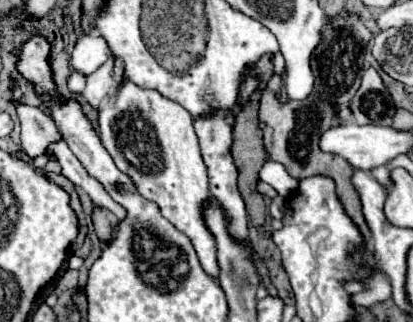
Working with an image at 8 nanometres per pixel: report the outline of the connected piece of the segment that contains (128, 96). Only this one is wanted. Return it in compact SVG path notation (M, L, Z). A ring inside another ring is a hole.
M119 83L99 111L99 137L117 169L129 175L137 191L157 203L161 215L191 239L201 267L217 281L217 243L203 217L205 207L211 203L207 167L201 159L193 119L187 115L187 109L157 91L141 89L133 83Z

